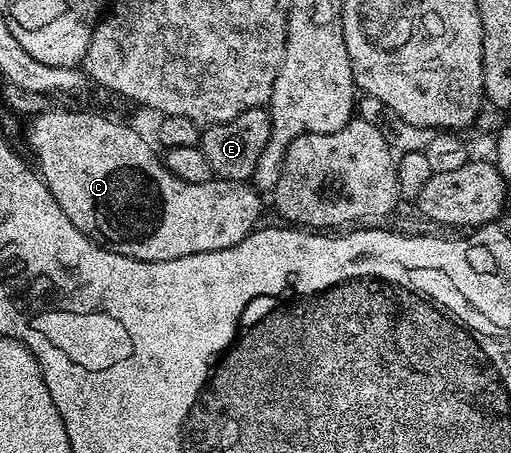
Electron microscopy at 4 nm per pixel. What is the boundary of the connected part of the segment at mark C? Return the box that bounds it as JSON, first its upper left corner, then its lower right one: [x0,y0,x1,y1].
[29,108,263,262]

